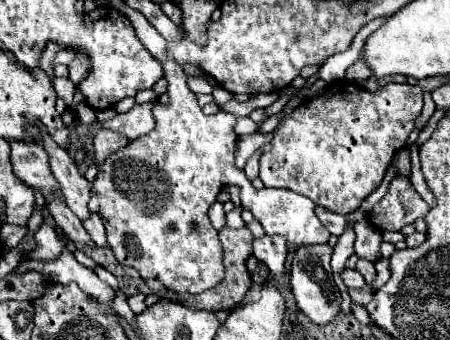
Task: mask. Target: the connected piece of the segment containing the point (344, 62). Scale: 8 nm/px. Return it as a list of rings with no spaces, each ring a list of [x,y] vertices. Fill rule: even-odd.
[[[386,17],[374,19],[363,26],[354,37],[349,49],[329,57],[321,65],[318,77],[327,83],[344,79],[347,69],[360,59],[366,38],[377,30],[385,21]]]

